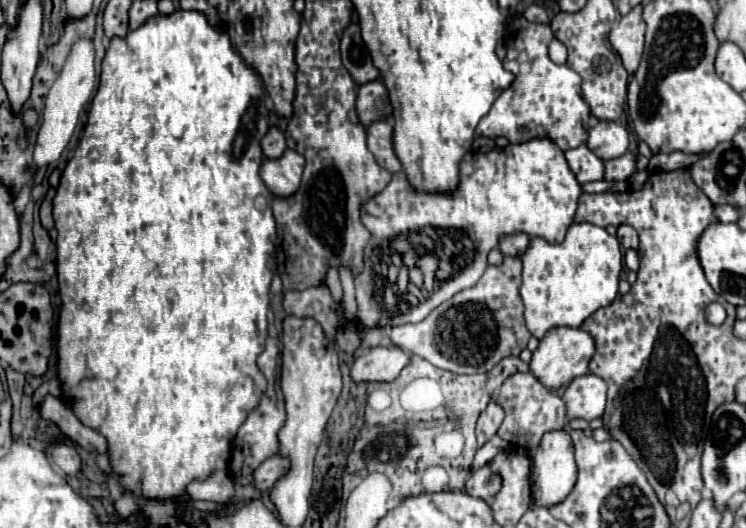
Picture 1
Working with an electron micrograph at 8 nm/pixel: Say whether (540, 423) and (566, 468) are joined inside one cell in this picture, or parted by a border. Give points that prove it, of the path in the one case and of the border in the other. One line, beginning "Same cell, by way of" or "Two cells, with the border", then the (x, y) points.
Two cells, with the border (532, 453), (535, 453), (537, 451), (537, 448), (539, 447), (539, 444), (541, 443), (543, 436), (547, 434), (547, 432), (568, 429)

